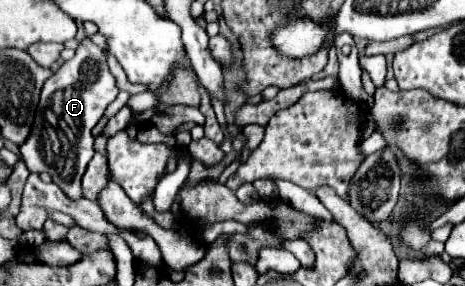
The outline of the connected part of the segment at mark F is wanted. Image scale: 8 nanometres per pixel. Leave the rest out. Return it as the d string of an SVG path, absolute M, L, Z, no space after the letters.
M89 38L81 42L77 54L45 82L39 98L39 108L27 140L19 146L21 158L31 172L47 172L53 182L69 196L81 198L81 176L93 158L93 126L103 116L109 102L119 94L111 76L105 54Z

